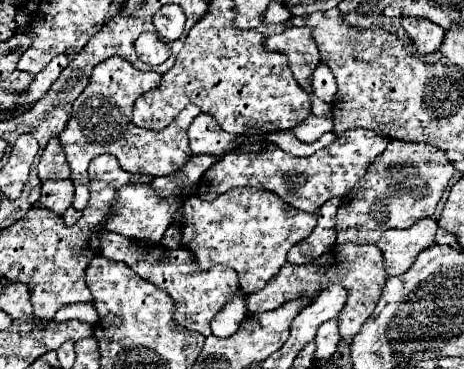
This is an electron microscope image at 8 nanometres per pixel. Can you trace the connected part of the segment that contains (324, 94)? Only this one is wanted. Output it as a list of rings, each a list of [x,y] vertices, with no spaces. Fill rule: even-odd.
[[[320,63],[314,73],[312,73],[312,89],[314,89],[314,95],[322,101],[332,101],[334,93],[336,93],[336,81],[334,81],[334,75],[332,71],[328,69],[328,65]]]

